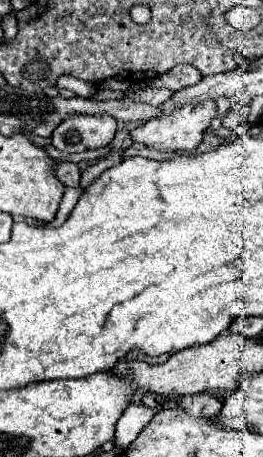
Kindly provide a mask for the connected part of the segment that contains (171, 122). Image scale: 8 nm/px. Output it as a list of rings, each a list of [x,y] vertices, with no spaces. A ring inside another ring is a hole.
[[[204,100],[200,104],[190,104],[188,102],[188,104],[184,104],[184,106],[180,106],[180,108],[172,110],[172,112],[162,112],[158,118],[152,118],[146,124],[132,130],[132,140],[140,142],[140,144],[146,144],[146,146],[152,146],[156,150],[166,150],[166,152],[194,150],[202,142],[204,130],[218,116],[220,114],[218,114],[218,106],[216,106],[214,100]]]

